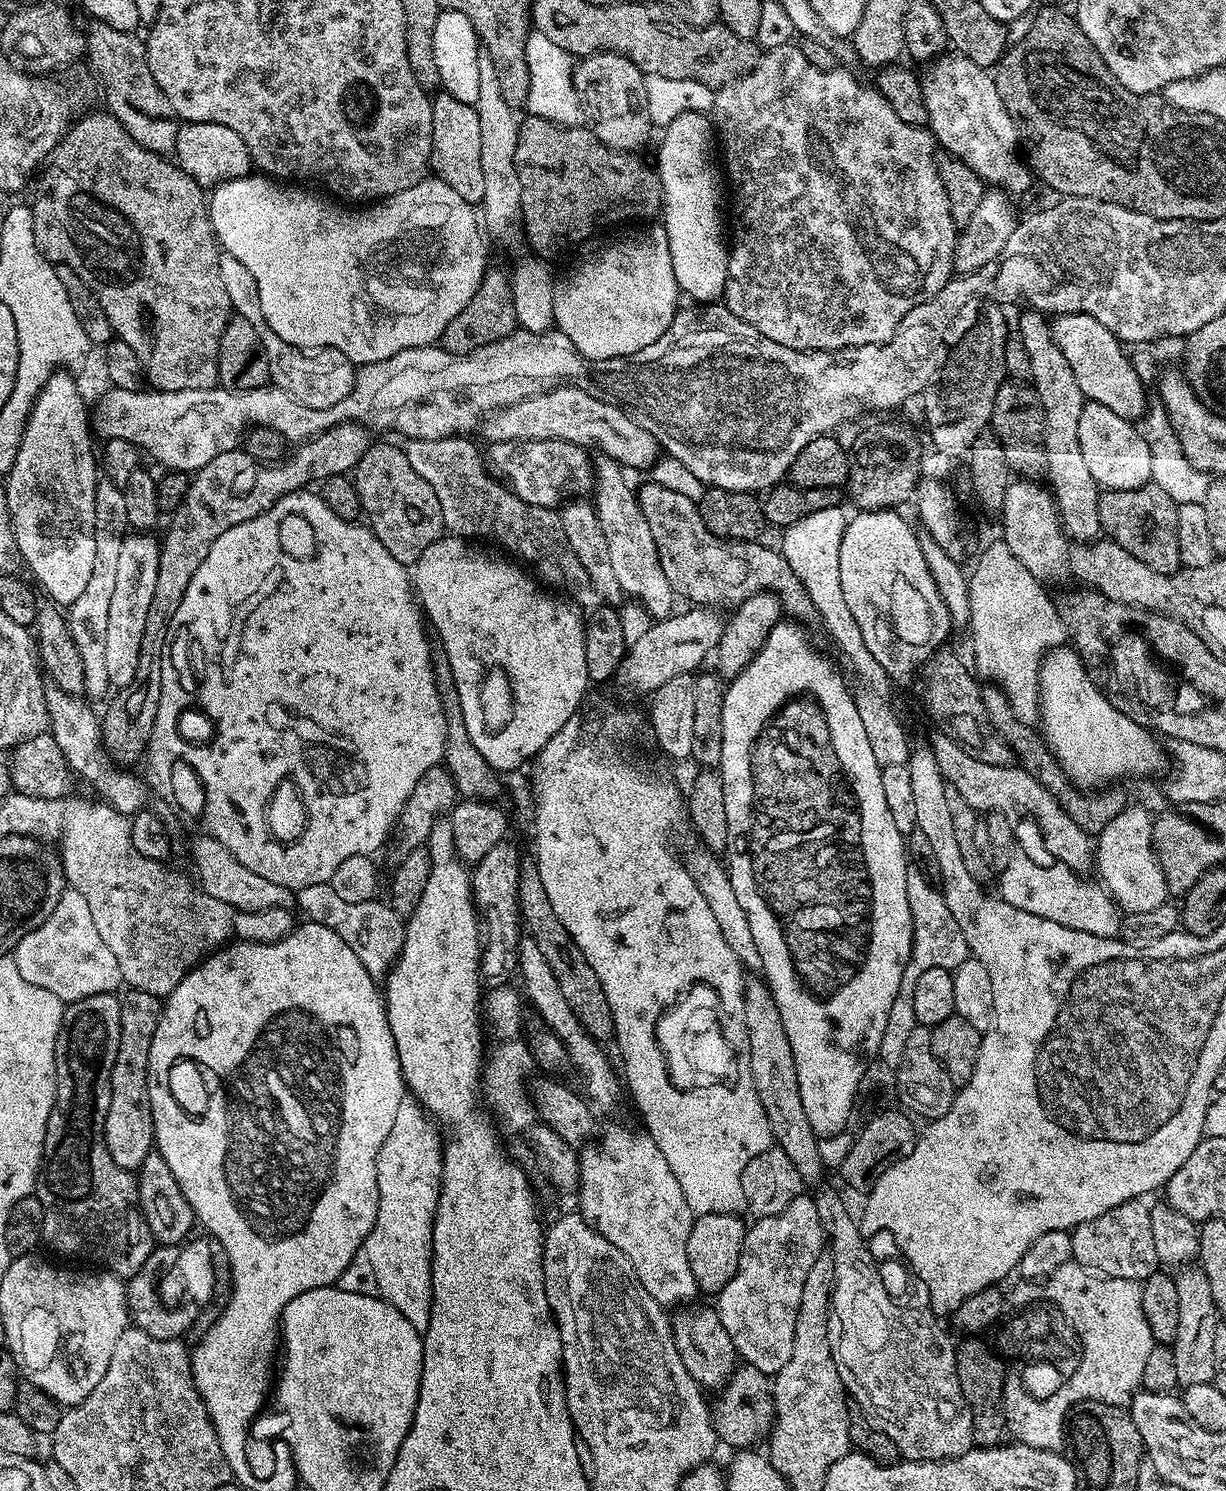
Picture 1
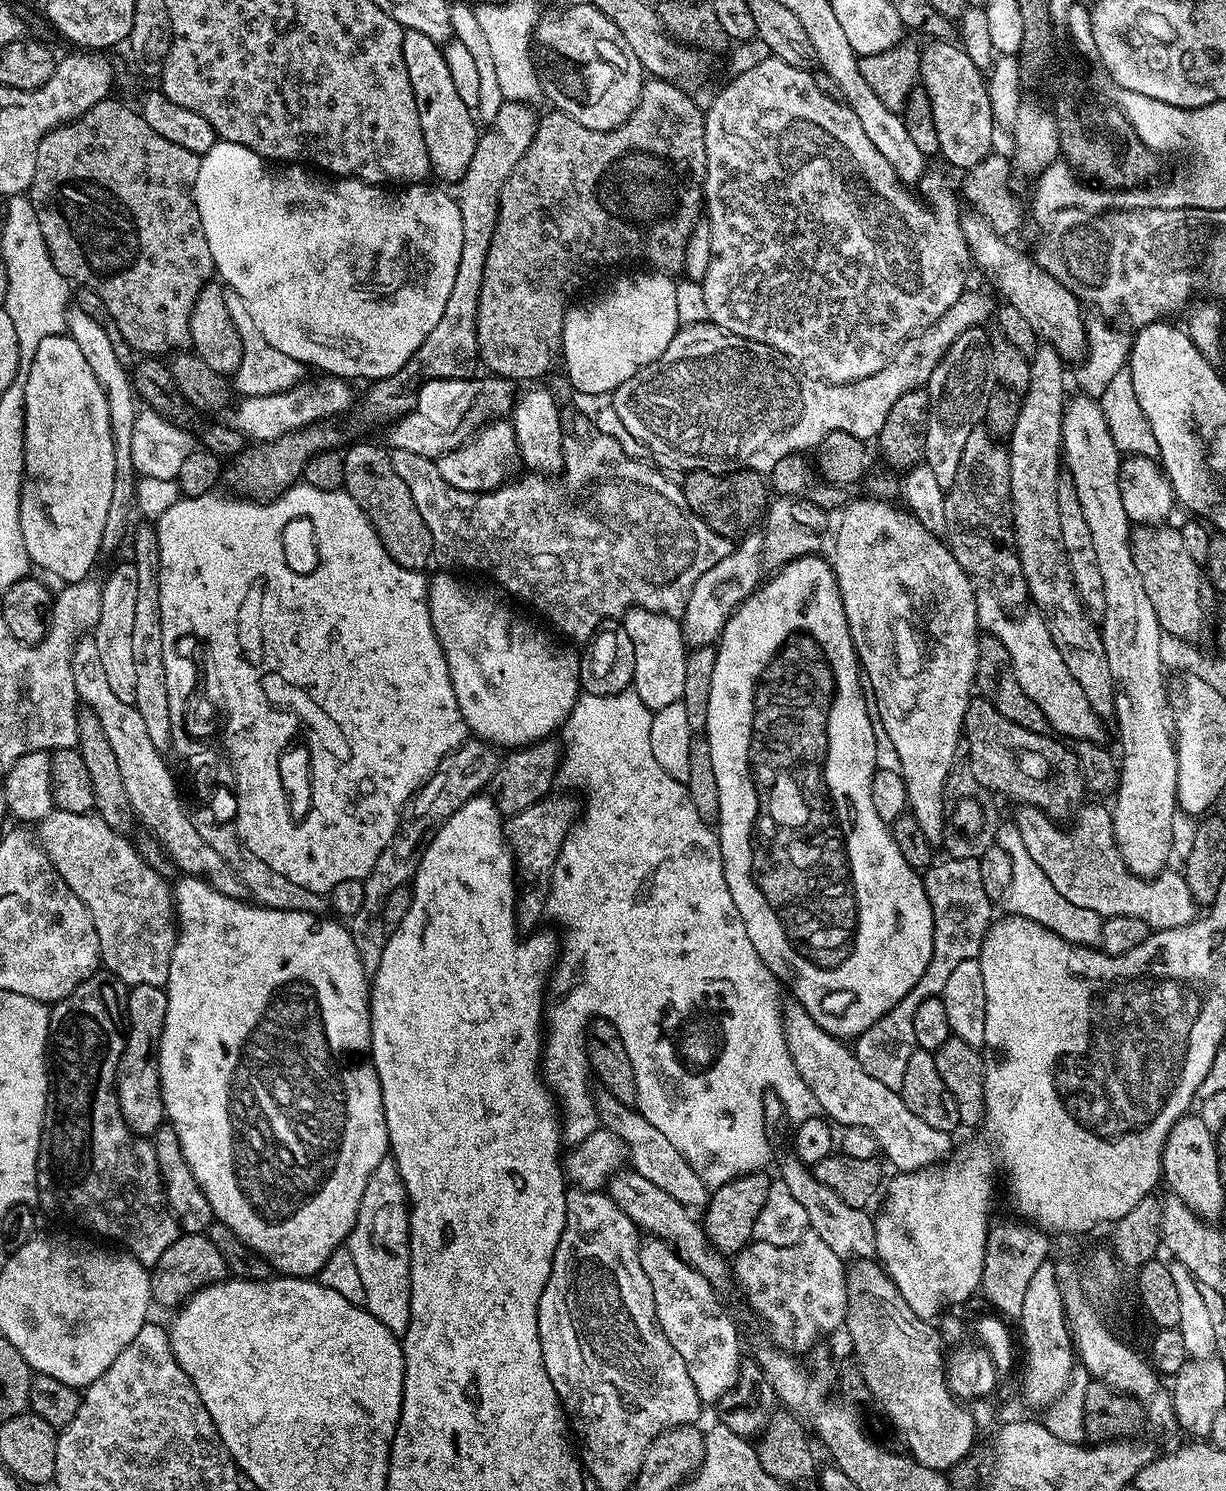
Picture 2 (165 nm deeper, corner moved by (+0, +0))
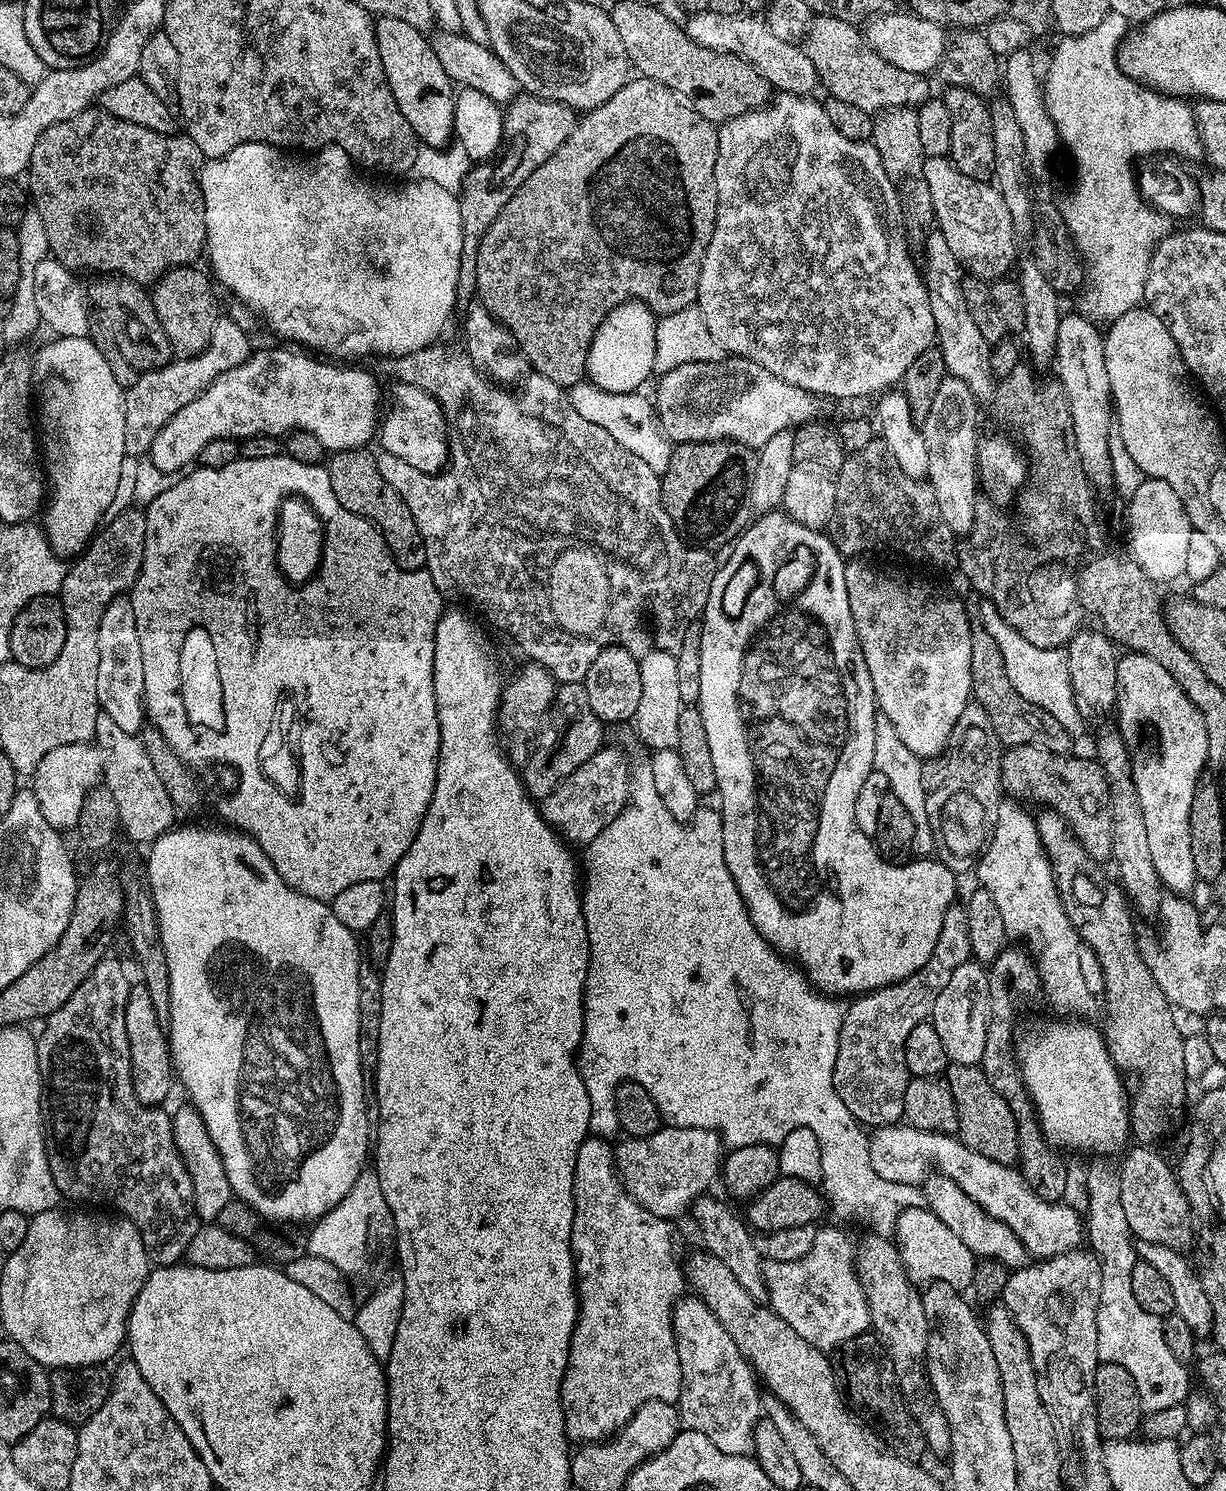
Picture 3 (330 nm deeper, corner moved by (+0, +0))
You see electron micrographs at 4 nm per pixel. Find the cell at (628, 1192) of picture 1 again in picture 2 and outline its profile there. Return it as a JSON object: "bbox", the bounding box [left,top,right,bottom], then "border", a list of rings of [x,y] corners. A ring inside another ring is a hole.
{"bbox":[640,1239,742,1405],"border":[[[645,1239],[640,1261],[646,1278],[650,1278],[650,1290],[654,1290],[654,1310],[662,1334],[670,1338],[670,1346],[674,1346],[682,1362],[686,1362],[686,1371],[690,1374],[690,1382],[694,1382],[694,1390],[698,1390],[701,1405],[715,1405],[736,1387],[740,1373],[742,1355],[735,1322],[716,1301],[717,1289],[664,1240]]]}

